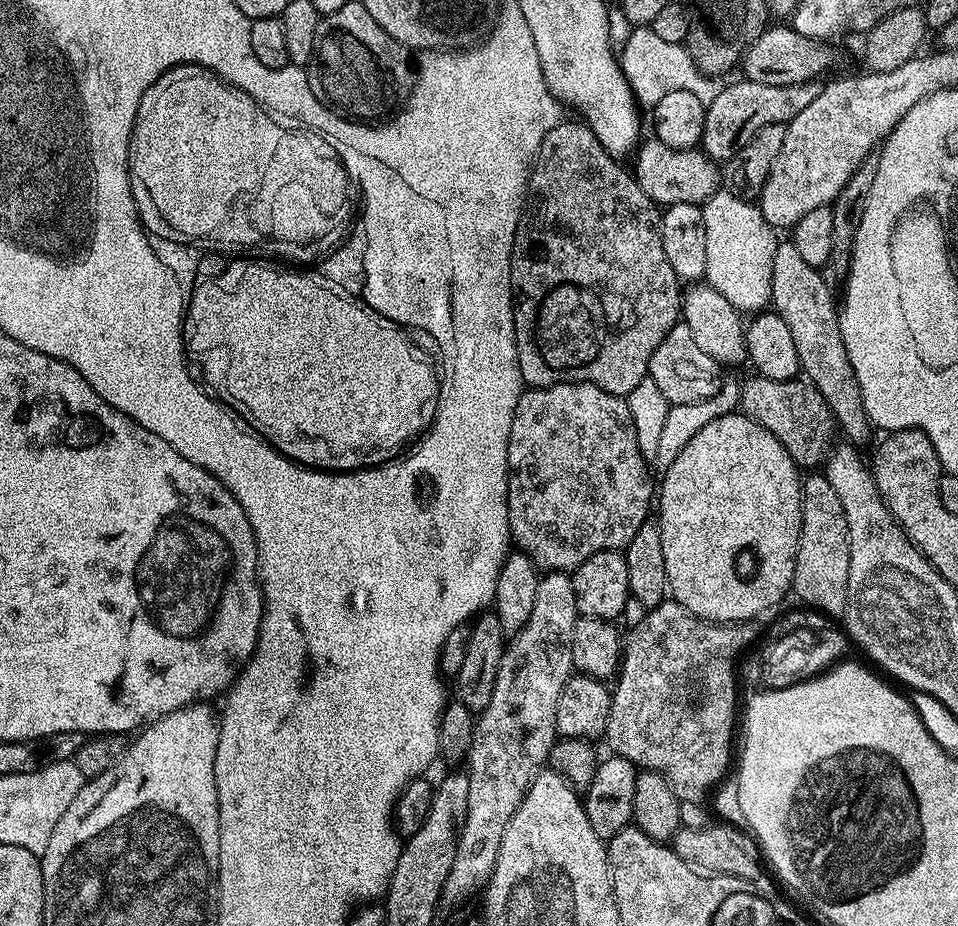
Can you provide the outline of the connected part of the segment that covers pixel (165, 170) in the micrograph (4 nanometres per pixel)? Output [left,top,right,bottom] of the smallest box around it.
[130,64,344,238]

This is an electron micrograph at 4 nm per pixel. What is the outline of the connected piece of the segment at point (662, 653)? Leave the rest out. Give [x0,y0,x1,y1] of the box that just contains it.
[606,598,761,804]

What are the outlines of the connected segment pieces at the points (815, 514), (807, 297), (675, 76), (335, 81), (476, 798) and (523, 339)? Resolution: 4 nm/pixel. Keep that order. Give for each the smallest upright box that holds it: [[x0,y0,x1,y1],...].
[[791,474,850,617],[770,242,872,446],[618,26,721,110],[306,2,418,122],[441,572,578,909],[510,119,682,398]]

